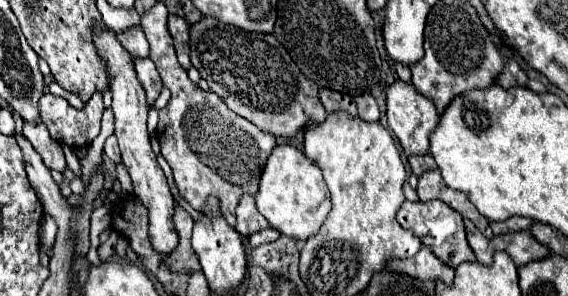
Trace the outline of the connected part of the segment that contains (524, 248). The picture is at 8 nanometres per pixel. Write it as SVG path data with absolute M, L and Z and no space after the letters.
M525 231L523 233L513 233L511 243L507 245L507 253L511 255L511 259L517 267L523 267L529 261L543 259L543 257L551 255L549 249L545 249L541 243L535 241L535 237L531 233L525 233Z

